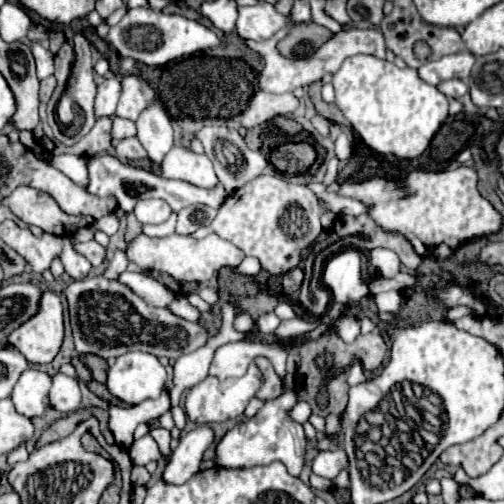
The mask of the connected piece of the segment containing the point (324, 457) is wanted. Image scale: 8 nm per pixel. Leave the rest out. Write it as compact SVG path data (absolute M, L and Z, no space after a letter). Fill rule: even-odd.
M342 448L318 452L318 456L312 460L312 472L316 476L334 480L340 470L348 470L348 458Z

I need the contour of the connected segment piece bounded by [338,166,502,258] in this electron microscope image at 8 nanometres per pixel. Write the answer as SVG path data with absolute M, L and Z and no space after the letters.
M460 166L444 172L422 172L408 174L404 182L392 182L386 178L370 178L362 184L344 182L342 196L358 198L370 206L370 216L386 232L404 234L420 256L448 258L464 240L474 240L484 234L498 232L502 216L496 208L478 194L476 170Z

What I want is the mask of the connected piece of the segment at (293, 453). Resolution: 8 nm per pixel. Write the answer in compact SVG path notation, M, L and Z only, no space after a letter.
M294 386L284 388L284 392L278 398L266 400L254 418L236 424L222 438L222 442L216 448L216 464L224 468L252 468L252 466L264 466L280 460L292 476L300 476L304 468L304 454L306 454L308 440L304 436L302 424L294 422L288 414L296 402L298 396Z

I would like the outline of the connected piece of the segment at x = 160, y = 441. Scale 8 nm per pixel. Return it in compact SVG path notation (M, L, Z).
M156 420L154 422L150 422L152 424L152 430L150 430L150 434L152 434L152 438L156 440L156 444L160 446L160 450L162 450L162 454L165 457L166 463L168 463L168 457L171 454L170 448L170 432L168 430L162 430L162 428L158 428L156 424Z

